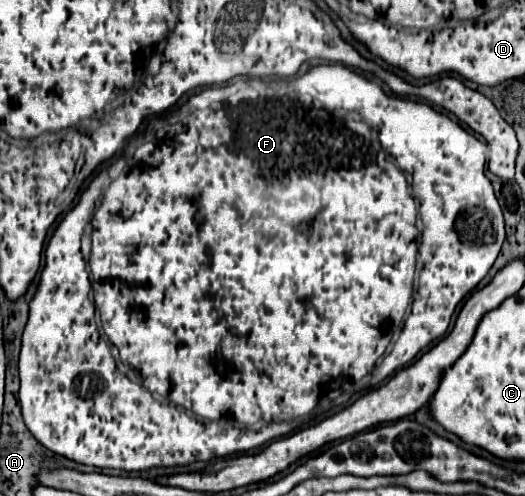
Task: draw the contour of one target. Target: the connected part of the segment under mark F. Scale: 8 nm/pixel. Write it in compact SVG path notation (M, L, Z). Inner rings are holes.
M341 63L311 67L306 74L296 80L262 82L254 78L254 80L236 80L228 86L206 88L200 94L190 96L188 102L176 110L176 120L156 130L152 140L140 144L134 152L124 150L120 156L120 164L122 164L122 172L118 174L116 180L108 184L104 194L102 194L102 188L104 188L104 172L102 172L102 176L96 176L92 180L92 184L82 192L78 204L56 226L48 242L48 248L46 248L46 264L40 274L38 290L30 302L28 322L22 334L20 364L18 364L20 406L22 406L22 418L24 418L26 428L50 452L64 456L68 460L74 460L78 464L94 466L94 468L144 472L150 468L188 466L192 462L210 462L214 458L244 454L280 436L290 434L292 426L288 422L310 414L318 406L322 396L328 396L332 402L336 402L336 406L346 404L354 392L362 390L362 384L360 384L362 378L371 374L371 385L377 386L390 377L392 372L406 366L430 342L438 340L448 330L448 324L452 320L456 306L488 274L506 238L502 208L494 196L494 188L490 180L484 176L486 144L480 142L474 134L466 132L458 122L450 120L446 114L436 112L430 104L386 94L380 84L364 78L360 73ZM400 168L412 174L412 188L419 202L419 208L421 208L420 213L424 216L424 231L421 234L418 250L416 250L418 230L414 226L416 206L412 200L412 192L408 192L408 182ZM90 220L92 220L92 248L90 248L88 266L90 266L90 276L92 276L94 304L90 300L86 264L80 254L80 238ZM416 260L418 264L422 264L418 298L412 302L410 316L404 320L404 330L400 332L392 352L384 358L384 366L376 366L378 358L384 354L384 350L392 342L392 330L402 324L404 312L408 308L408 300L412 298ZM94 306L96 310L100 310L100 318L104 320L110 318L110 326L102 326L102 330L106 332L112 344L114 342L140 344L142 356L140 356L138 366L132 366L132 362L121 362L128 370L135 372L139 378L138 383L130 382L116 370L112 346L110 342L102 340L96 328ZM155 392L163 399L167 399L170 404L166 405L154 399L153 393ZM262 420L264 420L264 428L254 430L254 424Z

